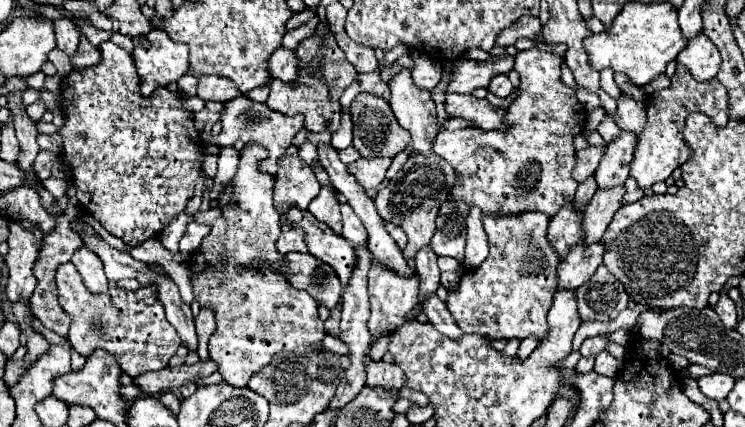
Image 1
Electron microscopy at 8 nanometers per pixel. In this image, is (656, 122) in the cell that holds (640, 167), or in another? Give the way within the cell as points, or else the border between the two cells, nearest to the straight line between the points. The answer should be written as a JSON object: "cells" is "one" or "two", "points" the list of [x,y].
{"cells":"one","points":[[641,165]]}

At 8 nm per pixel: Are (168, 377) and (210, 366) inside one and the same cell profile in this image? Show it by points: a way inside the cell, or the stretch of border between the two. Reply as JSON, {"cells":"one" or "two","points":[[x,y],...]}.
{"cells":"one","points":[[189,375]]}

